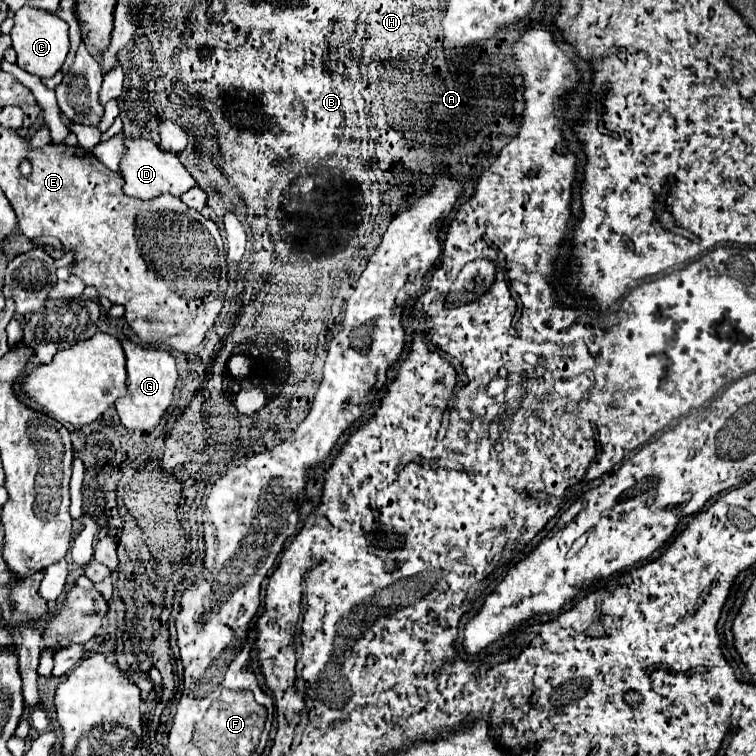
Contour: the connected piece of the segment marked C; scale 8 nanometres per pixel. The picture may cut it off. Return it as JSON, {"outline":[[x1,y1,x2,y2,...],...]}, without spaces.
{"outline":[[21,8,15,12,11,38,13,38,13,48,17,52,17,66,39,78,51,78,57,70,61,70,69,52,67,24,59,16,39,8]]}

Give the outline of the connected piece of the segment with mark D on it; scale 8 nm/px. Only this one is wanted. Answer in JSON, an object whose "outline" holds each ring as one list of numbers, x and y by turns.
{"outline":[[127,138,125,140,125,148,127,148,127,154,121,160,121,174,125,178,125,192,129,196,139,198,139,200,149,200,149,198,161,196,161,194,181,196,189,188,197,186,195,180,185,170,185,166,181,164,181,160,177,158,177,154,171,154,171,152,161,150,151,140]]}

